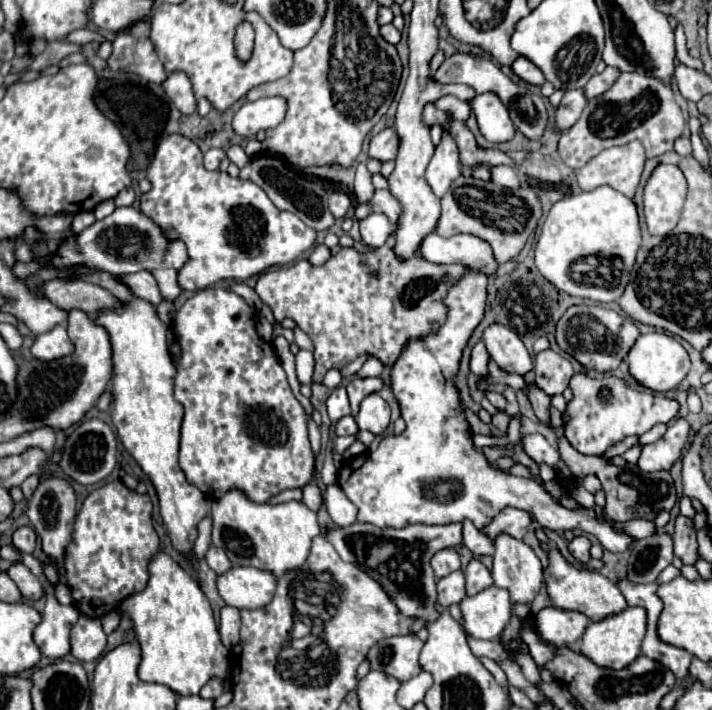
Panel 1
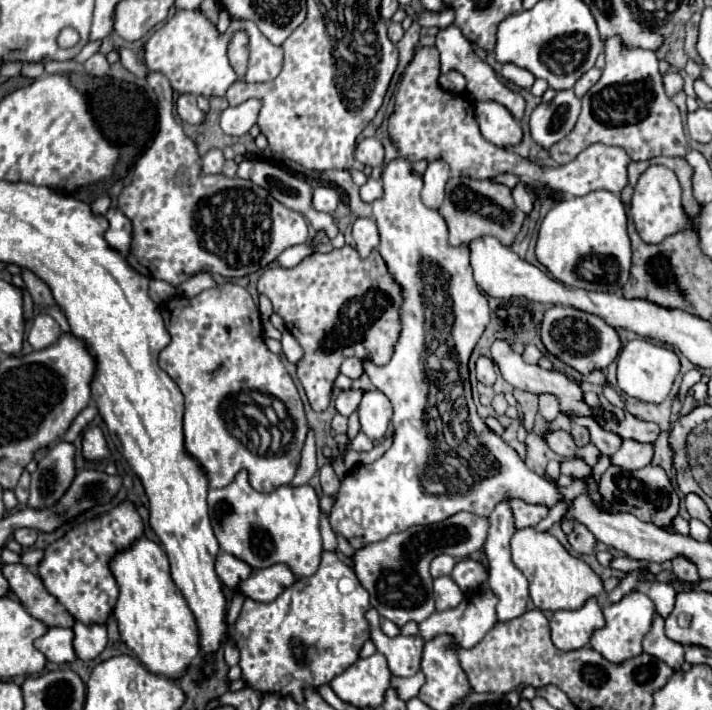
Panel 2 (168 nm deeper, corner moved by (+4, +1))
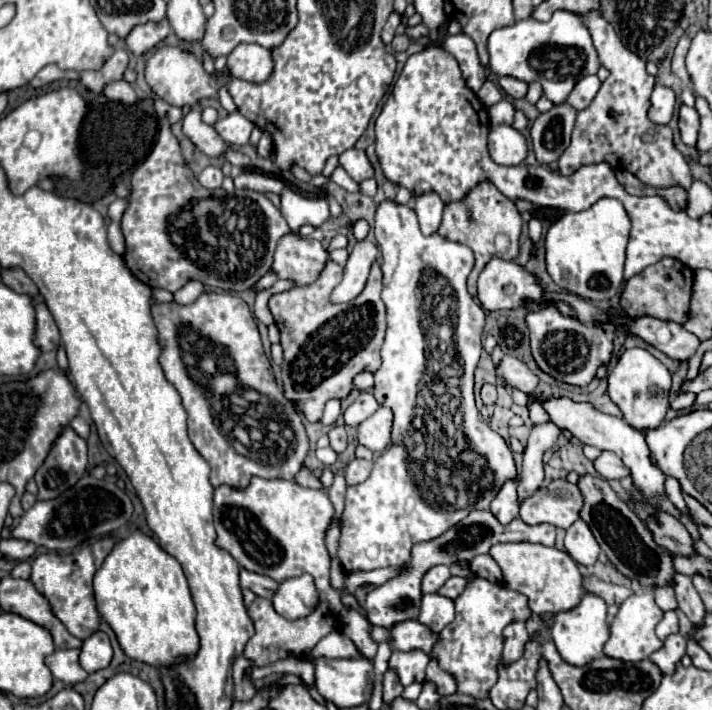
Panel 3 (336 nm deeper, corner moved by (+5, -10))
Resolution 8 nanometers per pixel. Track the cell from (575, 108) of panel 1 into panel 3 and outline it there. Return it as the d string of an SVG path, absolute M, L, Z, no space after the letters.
M556 104L548 112L540 114L532 124L530 136L536 160L540 164L550 164L560 158L560 154L568 148L570 136L574 130L576 110L570 104Z

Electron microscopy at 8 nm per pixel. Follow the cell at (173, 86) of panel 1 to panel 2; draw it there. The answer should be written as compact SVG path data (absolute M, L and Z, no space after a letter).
M181 95L177 99L177 113L185 123L191 123L191 125L199 125L205 121L205 113L197 107L195 95Z

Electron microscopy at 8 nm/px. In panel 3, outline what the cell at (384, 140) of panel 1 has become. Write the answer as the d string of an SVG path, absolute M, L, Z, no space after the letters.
M350 148L346 152L340 154L340 166L356 180L356 182L362 182L366 178L372 178L374 176L374 168L366 156L364 150L356 150L356 148Z

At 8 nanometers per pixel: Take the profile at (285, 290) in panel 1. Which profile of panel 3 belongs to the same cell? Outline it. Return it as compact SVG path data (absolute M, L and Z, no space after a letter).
M332 260L326 262L320 276L308 284L308 286L296 286L288 292L272 294L268 300L268 308L274 316L274 322L280 330L280 344L284 348L284 362L282 362L282 382L284 382L284 394L288 400L296 402L300 412L306 416L308 422L318 422L324 412L324 404L330 398L346 398L352 390L352 378L366 370L376 372L380 368L380 348L386 332L386 306L380 298L382 292L382 272L380 264L374 262L366 288L356 300L344 302L344 304L332 304L330 294L342 280L344 268Z

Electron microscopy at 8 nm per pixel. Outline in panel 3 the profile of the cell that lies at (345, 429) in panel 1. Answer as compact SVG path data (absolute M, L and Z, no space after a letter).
M334 426L328 432L328 436L330 436L330 448L340 454L346 448L346 430L344 430L344 426Z

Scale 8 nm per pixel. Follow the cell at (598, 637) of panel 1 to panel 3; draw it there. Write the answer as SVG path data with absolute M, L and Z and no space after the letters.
M652 592L632 594L630 598L626 598L610 624L610 640L604 644L604 654L624 662L640 662L648 658L652 652L662 648L662 640L658 640L658 636L654 634L654 628L662 620L662 614L664 612L656 606Z

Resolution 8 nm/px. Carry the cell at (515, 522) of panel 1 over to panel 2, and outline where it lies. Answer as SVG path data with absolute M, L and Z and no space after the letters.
M513 499L511 507L515 513L517 529L535 527L543 517L547 517L547 511L549 511L549 507L545 507L545 505L531 505L531 503L525 503L523 499Z

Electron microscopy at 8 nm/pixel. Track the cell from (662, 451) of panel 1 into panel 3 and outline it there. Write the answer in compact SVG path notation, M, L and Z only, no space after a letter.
M602 452L600 458L594 460L594 466L596 466L596 472L606 480L626 478L630 474L630 470L622 464L622 460L614 452Z

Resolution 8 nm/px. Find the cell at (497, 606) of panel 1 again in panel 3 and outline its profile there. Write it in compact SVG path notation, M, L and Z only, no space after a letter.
M418 620L396 624L390 630L390 634L392 634L390 646L394 650L404 650L404 652L408 652L408 650L422 650L428 656L432 656L434 640L438 640L438 634L430 632L430 628L426 628Z

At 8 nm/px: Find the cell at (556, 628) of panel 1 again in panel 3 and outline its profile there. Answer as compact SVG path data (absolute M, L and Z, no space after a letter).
M584 594L582 602L568 610L560 612L552 624L552 640L562 656L572 666L586 666L594 658L602 656L602 648L608 640L608 624L606 624L606 602L594 594Z

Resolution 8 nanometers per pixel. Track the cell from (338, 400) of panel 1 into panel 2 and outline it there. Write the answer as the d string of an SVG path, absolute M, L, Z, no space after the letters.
M347 389L347 391L341 391L335 405L337 405L337 411L345 417L349 417L353 411L357 411L359 403L361 403L361 397L363 397L363 391L361 389Z

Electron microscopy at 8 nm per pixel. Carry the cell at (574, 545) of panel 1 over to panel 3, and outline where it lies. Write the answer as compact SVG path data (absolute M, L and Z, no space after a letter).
M576 520L568 530L566 530L566 538L564 538L564 546L566 552L584 566L592 566L598 560L600 554L600 546L596 542L596 538L592 536L590 528L586 522Z

